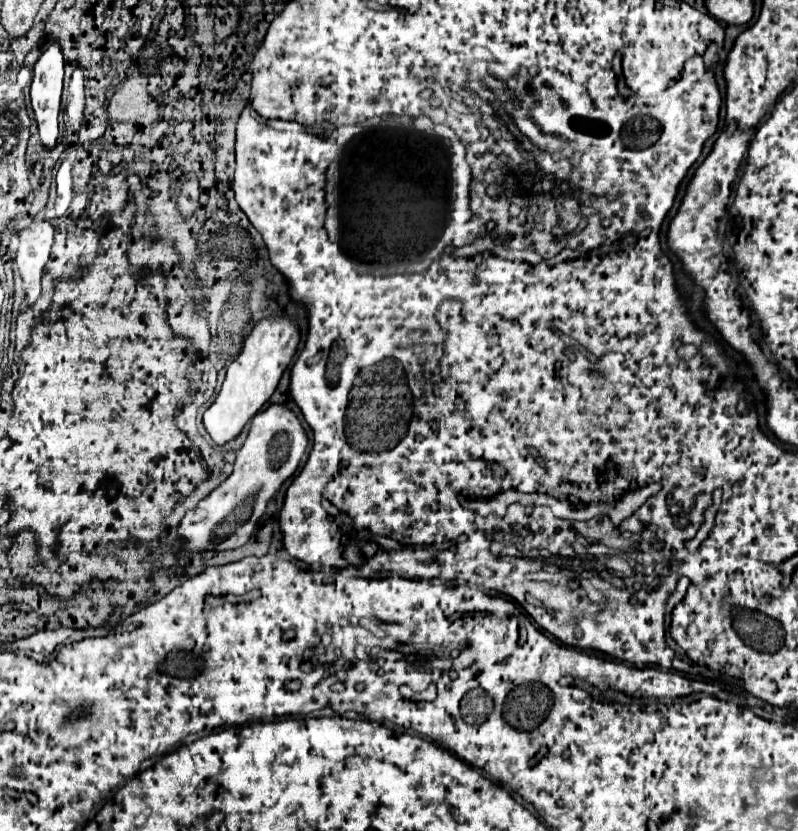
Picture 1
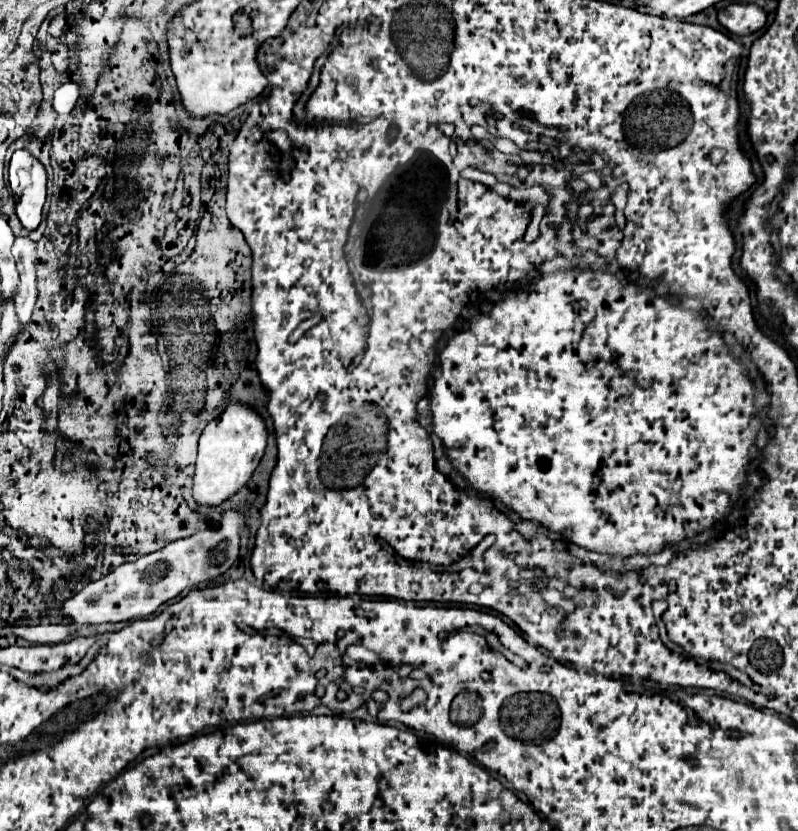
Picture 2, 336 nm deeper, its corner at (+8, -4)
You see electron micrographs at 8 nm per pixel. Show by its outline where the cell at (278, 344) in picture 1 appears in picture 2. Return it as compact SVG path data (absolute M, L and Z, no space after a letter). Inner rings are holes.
M231 404L223 414L211 420L199 438L199 456L193 476L193 498L199 506L219 506L233 498L253 476L267 444L263 418L249 406Z

